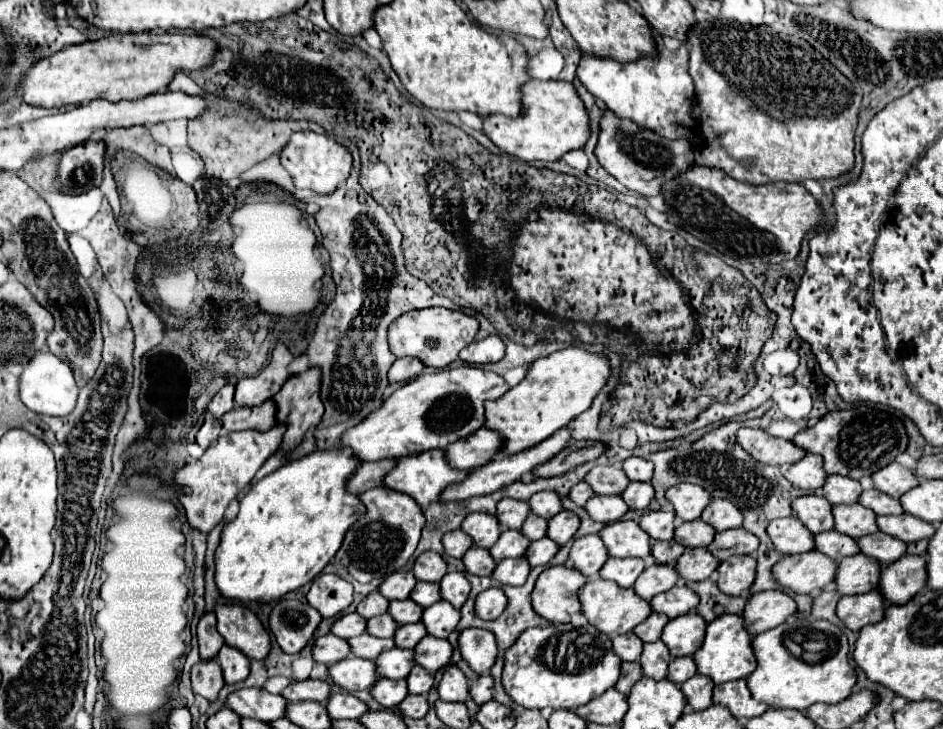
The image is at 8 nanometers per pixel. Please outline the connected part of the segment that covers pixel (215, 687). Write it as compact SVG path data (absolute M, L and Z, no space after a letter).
M215 659L209 661L199 661L191 669L191 683L193 683L193 693L203 695L207 701L215 701L221 687L225 685L223 681L223 671Z

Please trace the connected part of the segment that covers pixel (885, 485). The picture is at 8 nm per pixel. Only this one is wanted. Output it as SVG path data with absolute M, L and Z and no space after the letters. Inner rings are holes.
M891 463L883 469L879 469L877 473L871 475L871 479L873 479L875 489L891 495L893 499L899 499L901 493L905 493L907 489L913 489L913 485L917 485L917 477L913 475L913 471L897 465L897 463Z

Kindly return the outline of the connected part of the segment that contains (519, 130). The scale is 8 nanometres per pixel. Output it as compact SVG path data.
M529 79L525 85L521 85L521 113L517 117L505 117L499 113L483 117L483 129L481 133L489 137L501 151L523 159L523 161L557 161L571 149L581 149L589 139L589 117L583 107L583 101L579 99L573 83L569 81L537 81Z

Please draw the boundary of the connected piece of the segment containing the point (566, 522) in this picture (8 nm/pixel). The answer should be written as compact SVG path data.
M559 511L547 523L547 537L551 537L551 541L555 541L559 547L563 547L569 539L573 539L577 527L579 527L579 517L575 517L575 513Z

